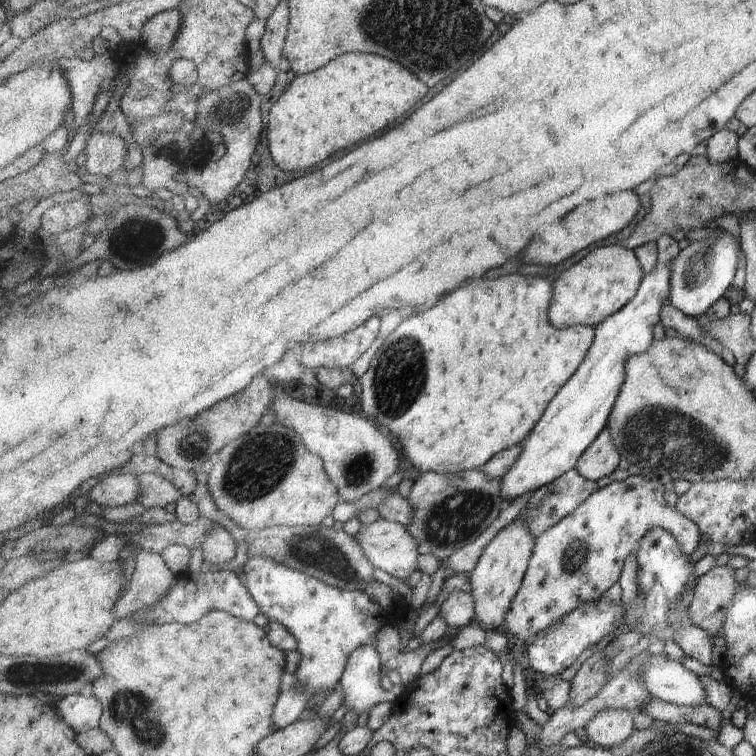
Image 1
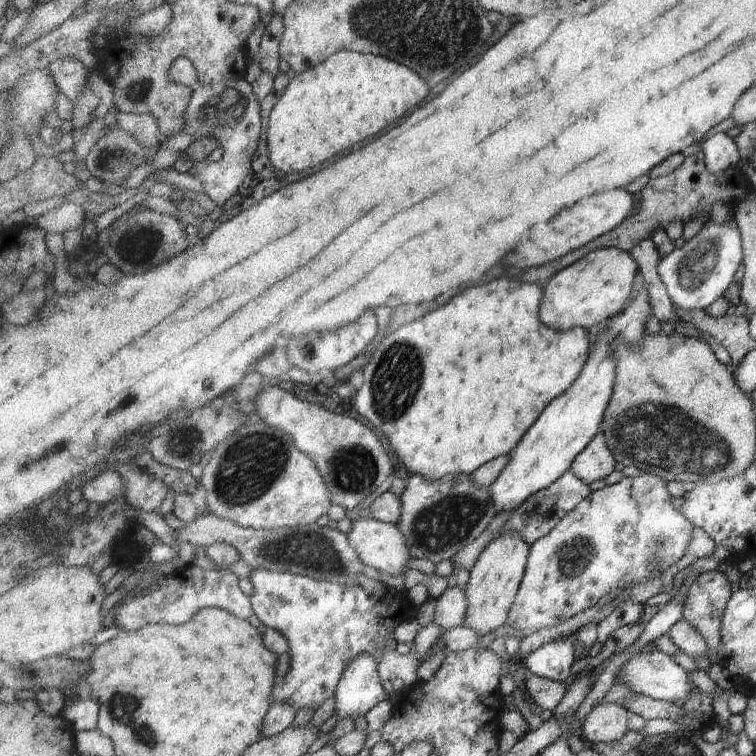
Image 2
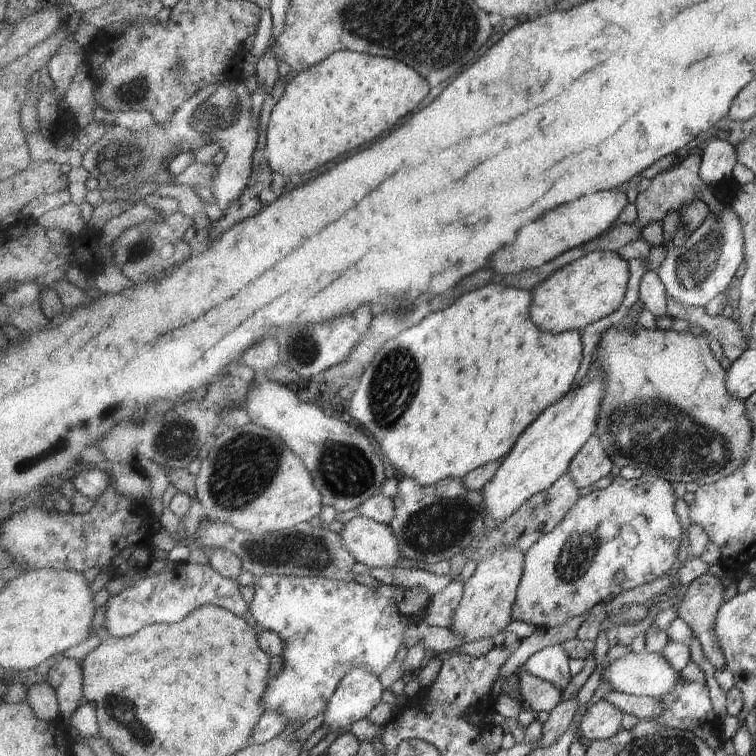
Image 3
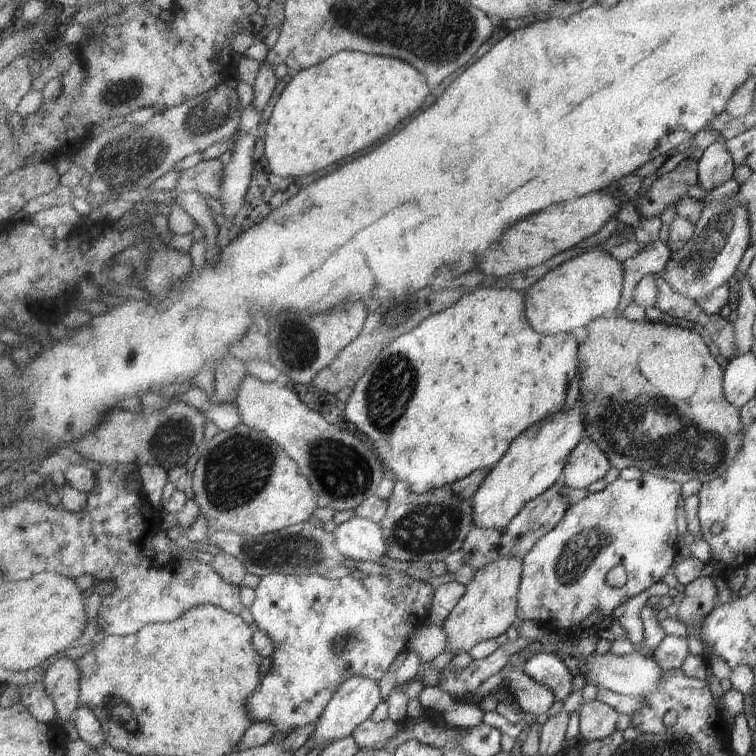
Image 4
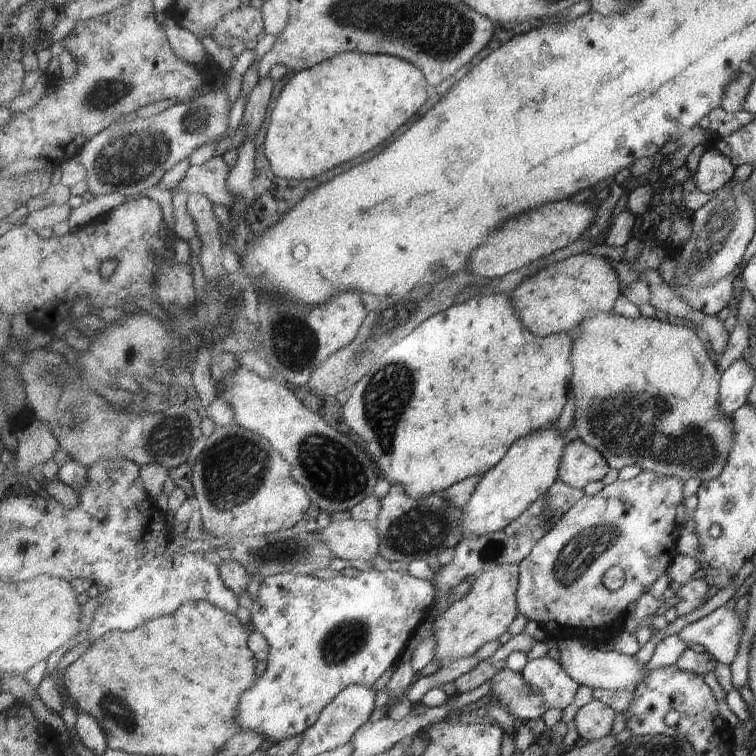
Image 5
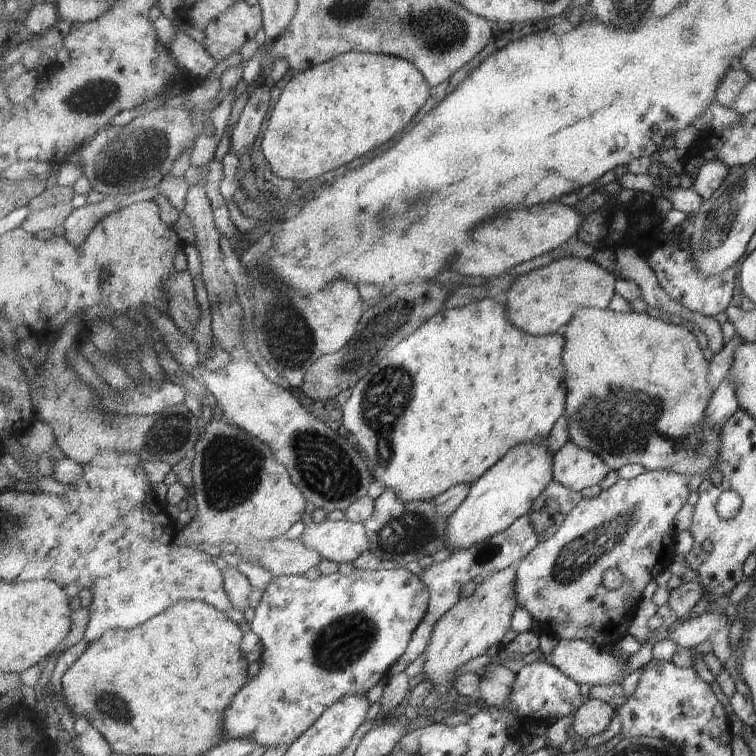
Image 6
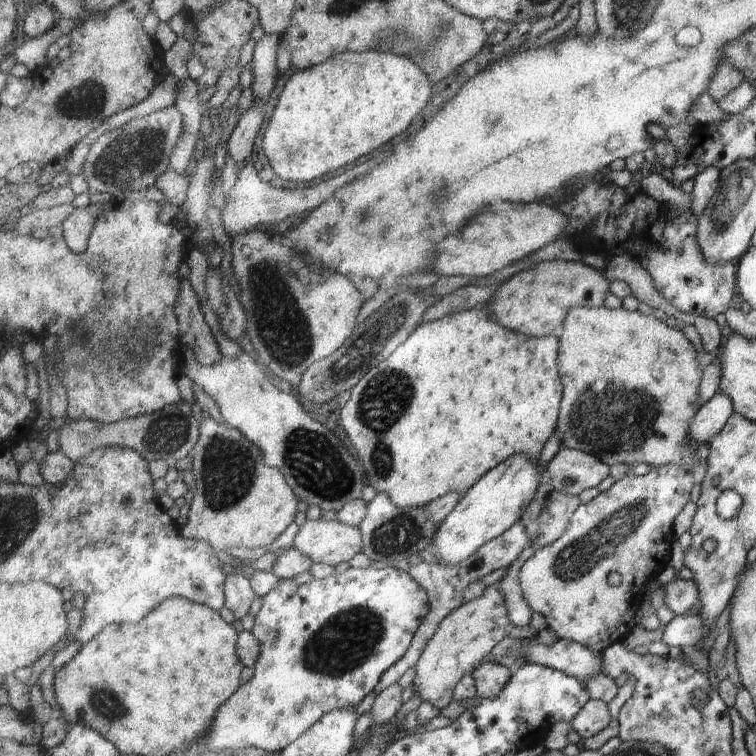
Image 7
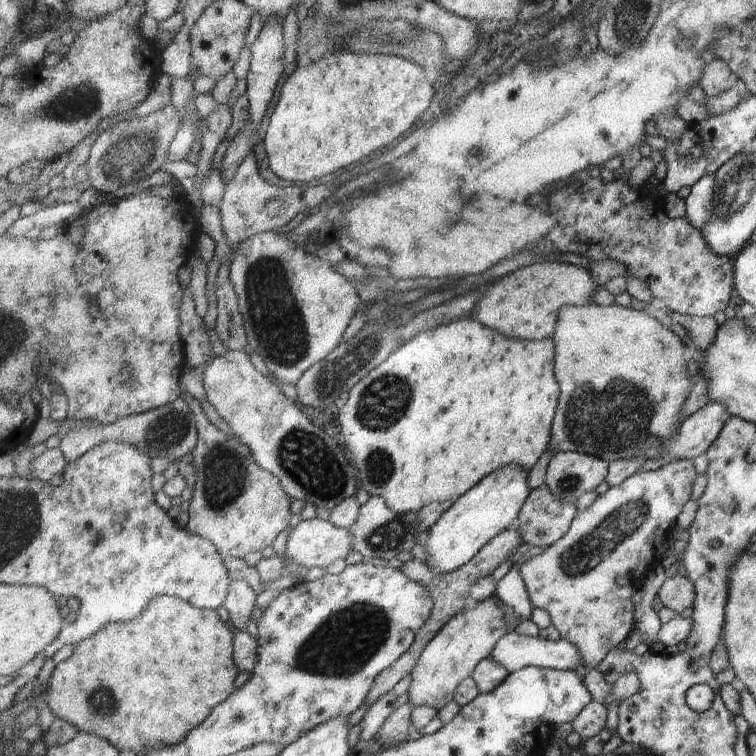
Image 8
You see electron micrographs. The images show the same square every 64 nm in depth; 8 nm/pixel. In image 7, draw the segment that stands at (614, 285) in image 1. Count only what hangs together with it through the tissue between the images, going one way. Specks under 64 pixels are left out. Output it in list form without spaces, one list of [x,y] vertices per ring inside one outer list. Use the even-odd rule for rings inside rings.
[[[543,261],[521,270],[495,290],[493,300],[486,306],[491,320],[499,320],[505,328],[539,338],[553,337],[561,330],[565,316],[575,307],[603,307],[610,293],[611,282],[604,272],[580,261]]]

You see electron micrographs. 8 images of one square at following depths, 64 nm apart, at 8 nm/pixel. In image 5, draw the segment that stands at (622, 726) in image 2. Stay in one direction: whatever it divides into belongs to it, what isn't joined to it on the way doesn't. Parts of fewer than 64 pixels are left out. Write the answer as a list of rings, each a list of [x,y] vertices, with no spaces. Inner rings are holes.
[[[595,698],[581,707],[574,718],[579,736],[587,741],[608,737],[614,728],[616,710]]]

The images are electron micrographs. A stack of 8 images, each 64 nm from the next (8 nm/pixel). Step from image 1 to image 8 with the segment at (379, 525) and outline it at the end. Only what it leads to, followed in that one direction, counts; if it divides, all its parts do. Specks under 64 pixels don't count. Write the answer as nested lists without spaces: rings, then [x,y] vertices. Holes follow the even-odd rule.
[[[316,517],[301,520],[291,530],[285,544],[286,562],[295,562],[304,569],[331,566],[339,558],[347,558],[353,552],[353,532],[337,528],[328,520]]]

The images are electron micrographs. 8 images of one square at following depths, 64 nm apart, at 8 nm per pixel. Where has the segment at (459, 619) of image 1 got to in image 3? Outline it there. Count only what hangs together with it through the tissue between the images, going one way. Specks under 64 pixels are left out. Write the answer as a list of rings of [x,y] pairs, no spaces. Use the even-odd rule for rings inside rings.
[[[450,582],[443,590],[434,595],[428,608],[429,614],[424,621],[429,626],[451,627],[463,596],[464,583]]]

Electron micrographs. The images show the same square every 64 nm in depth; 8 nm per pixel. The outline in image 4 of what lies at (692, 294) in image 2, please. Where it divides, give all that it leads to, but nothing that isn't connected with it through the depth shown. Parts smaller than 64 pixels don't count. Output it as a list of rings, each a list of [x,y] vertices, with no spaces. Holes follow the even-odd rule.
[[[735,186],[723,190],[720,198],[705,204],[692,236],[681,249],[671,251],[671,258],[661,272],[661,276],[673,288],[673,292],[694,303],[695,300],[709,296],[709,292],[725,284],[731,276],[737,275],[737,264],[749,245],[747,214],[741,206],[735,204],[734,188]]]

